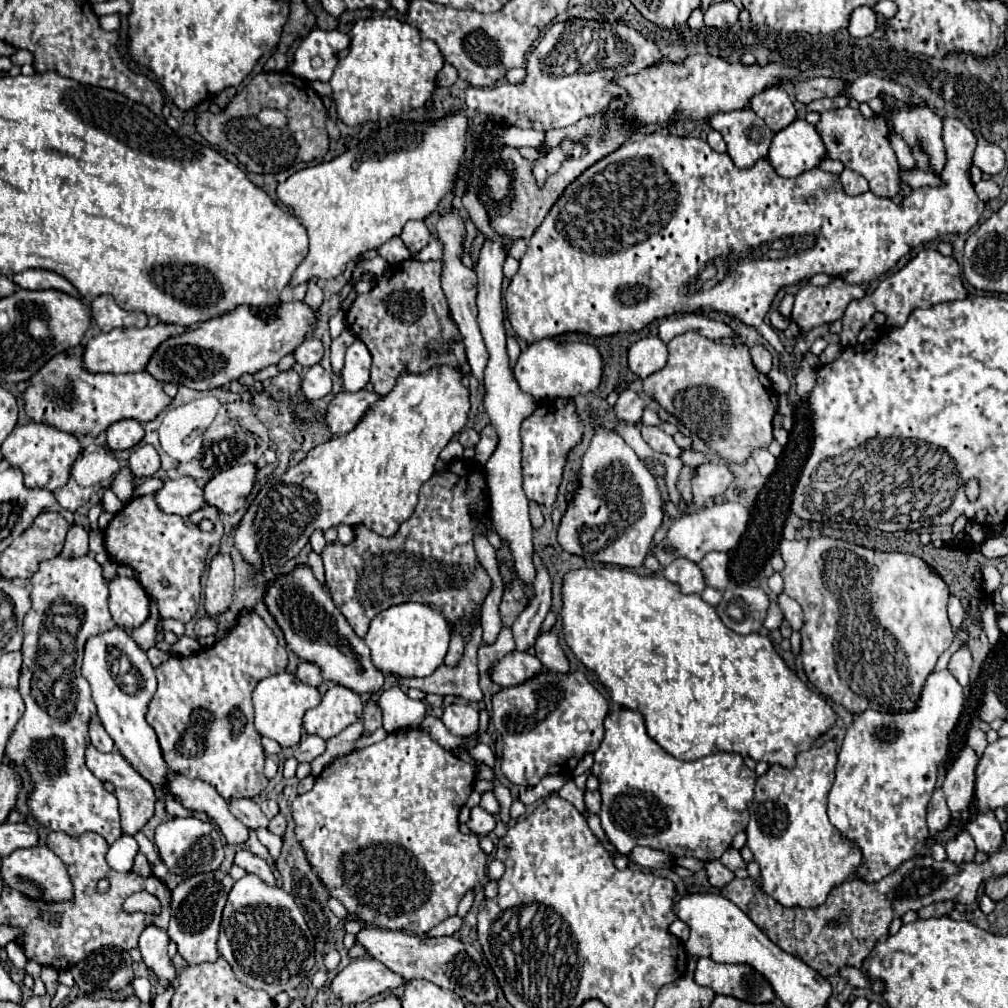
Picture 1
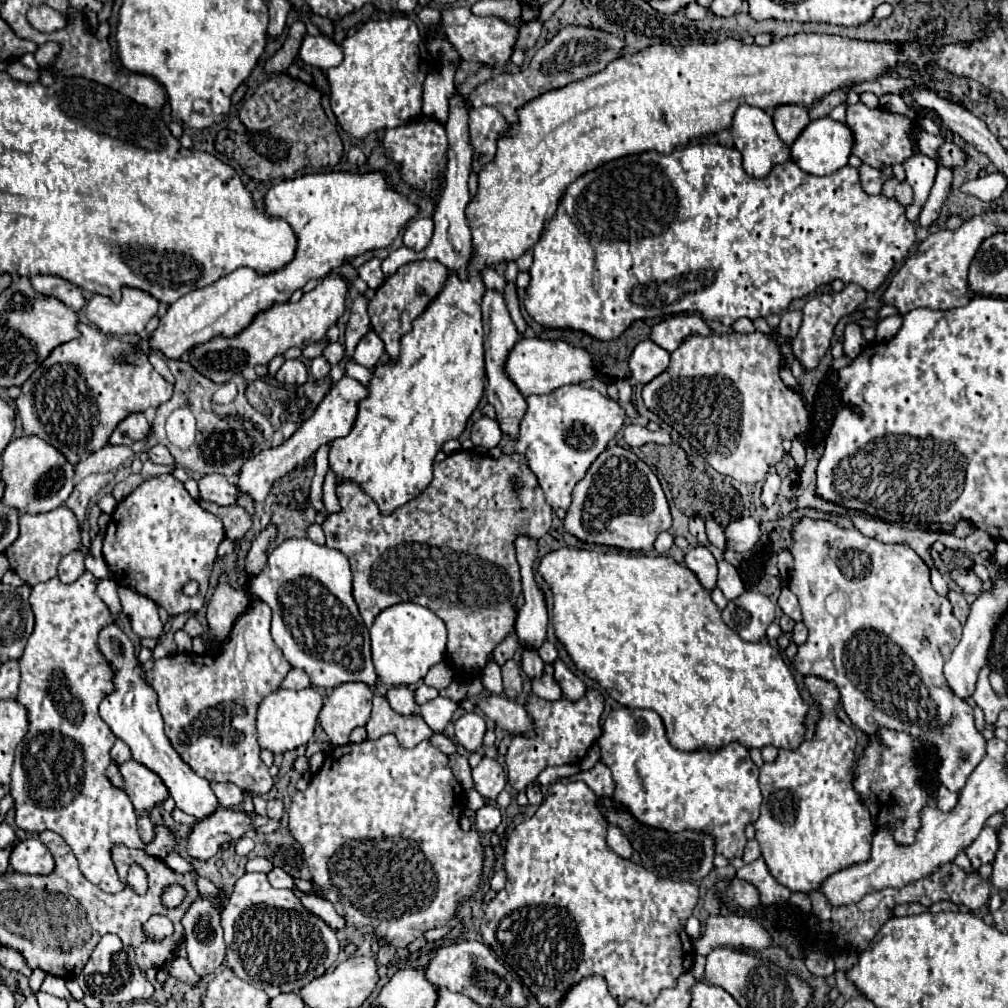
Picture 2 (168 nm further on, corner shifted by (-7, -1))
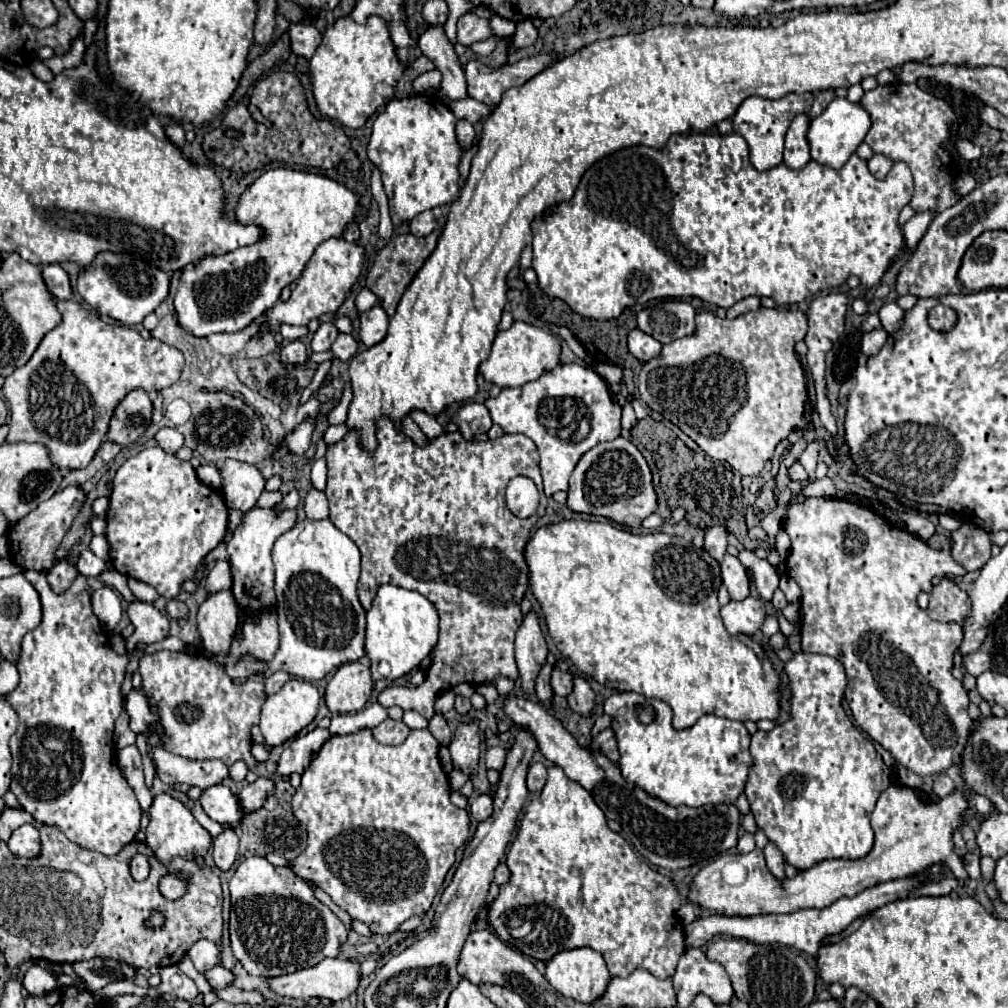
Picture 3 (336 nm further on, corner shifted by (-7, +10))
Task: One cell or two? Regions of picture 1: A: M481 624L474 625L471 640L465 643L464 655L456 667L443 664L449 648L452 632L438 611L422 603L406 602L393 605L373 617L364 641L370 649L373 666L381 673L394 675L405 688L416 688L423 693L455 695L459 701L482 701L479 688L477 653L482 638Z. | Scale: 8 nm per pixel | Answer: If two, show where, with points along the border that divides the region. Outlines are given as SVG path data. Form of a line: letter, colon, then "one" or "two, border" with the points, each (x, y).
A: two, border (442, 664), (426, 676), (401, 677), (399, 679)

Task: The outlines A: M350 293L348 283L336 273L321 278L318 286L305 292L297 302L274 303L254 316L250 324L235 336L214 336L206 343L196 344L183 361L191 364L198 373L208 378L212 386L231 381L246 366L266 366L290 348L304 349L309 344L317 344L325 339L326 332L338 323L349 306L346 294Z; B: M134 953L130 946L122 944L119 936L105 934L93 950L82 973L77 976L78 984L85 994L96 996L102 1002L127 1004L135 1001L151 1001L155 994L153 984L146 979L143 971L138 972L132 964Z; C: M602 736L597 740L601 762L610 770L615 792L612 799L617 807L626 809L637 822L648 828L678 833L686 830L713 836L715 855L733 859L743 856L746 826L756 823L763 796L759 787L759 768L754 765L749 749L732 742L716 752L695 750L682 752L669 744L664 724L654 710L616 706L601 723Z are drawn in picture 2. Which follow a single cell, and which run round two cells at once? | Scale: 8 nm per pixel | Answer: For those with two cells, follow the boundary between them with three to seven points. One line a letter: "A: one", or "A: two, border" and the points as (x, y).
A: one
B: one
C: one

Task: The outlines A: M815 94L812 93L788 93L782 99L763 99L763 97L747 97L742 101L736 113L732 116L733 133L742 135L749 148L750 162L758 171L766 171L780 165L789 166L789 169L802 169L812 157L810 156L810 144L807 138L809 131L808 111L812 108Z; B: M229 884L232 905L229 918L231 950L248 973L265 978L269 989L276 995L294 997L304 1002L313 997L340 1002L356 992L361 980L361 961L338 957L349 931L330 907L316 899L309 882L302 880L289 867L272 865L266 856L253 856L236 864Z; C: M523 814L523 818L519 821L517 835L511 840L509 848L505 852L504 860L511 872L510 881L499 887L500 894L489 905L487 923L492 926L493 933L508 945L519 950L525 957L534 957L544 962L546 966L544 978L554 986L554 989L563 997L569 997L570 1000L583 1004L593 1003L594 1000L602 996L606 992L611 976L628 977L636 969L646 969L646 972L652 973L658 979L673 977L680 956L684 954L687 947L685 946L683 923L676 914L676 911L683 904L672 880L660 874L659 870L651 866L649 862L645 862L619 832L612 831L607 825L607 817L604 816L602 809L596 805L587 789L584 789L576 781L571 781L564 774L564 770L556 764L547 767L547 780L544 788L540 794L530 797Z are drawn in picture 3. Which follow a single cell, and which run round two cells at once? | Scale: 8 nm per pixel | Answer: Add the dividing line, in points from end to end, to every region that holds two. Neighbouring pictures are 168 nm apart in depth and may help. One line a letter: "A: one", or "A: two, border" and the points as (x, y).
A: two, border (806, 114), (804, 112), (799, 113), (790, 122), (786, 130), (782, 152), (783, 161)
B: two, border (337, 957), (327, 957), (312, 966), (265, 978)
C: two, border (546, 963), (556, 952), (562, 949), (586, 946), (593, 948), (603, 957), (610, 976)

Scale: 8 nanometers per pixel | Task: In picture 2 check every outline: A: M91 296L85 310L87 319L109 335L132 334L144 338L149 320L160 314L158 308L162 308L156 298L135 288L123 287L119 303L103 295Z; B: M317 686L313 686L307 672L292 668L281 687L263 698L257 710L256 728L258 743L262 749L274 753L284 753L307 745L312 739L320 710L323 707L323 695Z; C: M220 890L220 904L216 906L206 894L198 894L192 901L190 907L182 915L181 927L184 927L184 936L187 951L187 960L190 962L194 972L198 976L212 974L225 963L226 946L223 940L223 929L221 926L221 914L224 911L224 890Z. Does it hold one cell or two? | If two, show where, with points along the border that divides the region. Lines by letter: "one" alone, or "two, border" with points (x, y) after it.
A: one
B: two, border (312, 686), (299, 689), (280, 687)
C: one

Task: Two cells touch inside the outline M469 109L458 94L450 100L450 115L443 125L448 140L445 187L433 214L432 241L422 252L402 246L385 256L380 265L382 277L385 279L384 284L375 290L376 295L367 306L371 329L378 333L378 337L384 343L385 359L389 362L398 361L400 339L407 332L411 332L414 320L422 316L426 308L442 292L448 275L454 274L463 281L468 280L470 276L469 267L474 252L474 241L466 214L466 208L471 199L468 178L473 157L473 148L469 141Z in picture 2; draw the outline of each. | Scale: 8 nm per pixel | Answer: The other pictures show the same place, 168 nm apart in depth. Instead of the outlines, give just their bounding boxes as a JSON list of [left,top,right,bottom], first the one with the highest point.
[[382,94,474,281],[367,260,449,361]]

